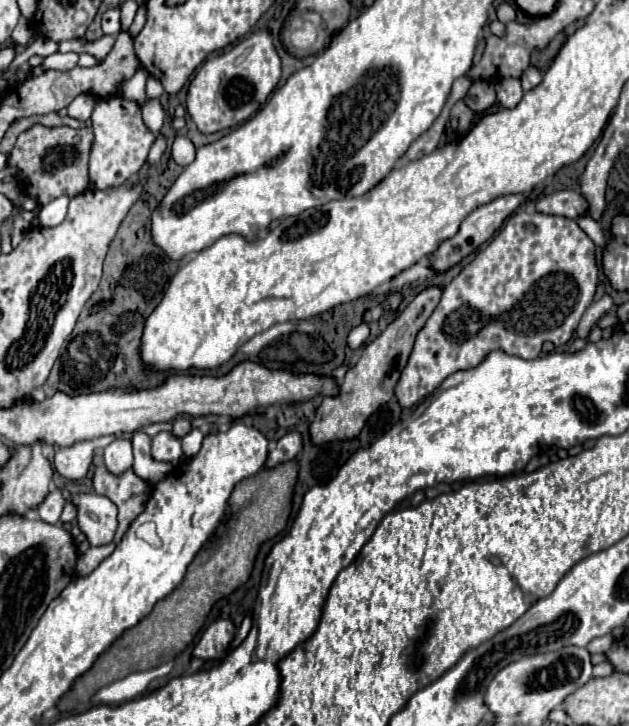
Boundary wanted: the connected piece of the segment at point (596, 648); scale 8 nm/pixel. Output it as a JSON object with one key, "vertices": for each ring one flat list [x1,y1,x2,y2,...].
{"vertices":[[603,636,603,638,595,638,595,640,589,642,589,646,585,646,585,648,589,650,589,654,591,654,593,658,597,658,597,656,603,656,603,652,611,646,611,642,613,642,613,636]]}

